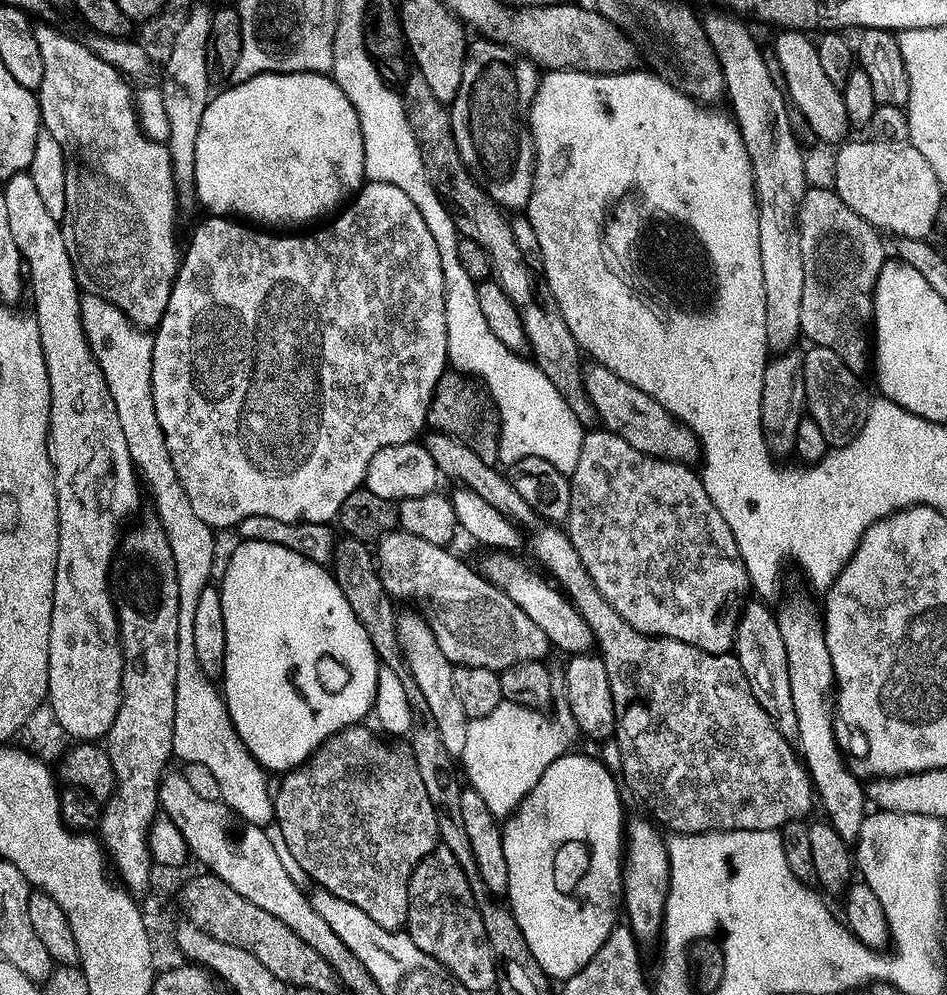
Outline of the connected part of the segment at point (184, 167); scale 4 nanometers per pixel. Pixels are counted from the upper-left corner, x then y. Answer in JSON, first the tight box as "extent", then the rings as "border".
{"extent":[158,4,213,193],"border":[[[204,4],[190,6],[182,29],[176,35],[169,60],[162,66],[162,82],[158,87],[169,122],[169,139],[166,143],[171,154],[172,176],[179,193],[193,189],[196,179],[197,136],[201,129],[202,114],[212,96],[212,79],[207,72],[206,48],[210,34],[213,9]]]}

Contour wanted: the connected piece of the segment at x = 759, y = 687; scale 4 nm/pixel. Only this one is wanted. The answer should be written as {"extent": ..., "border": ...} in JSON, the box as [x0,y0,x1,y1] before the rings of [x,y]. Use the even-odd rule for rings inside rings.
{"extent":[734,601,799,743],"border":[[[749,601],[741,609],[740,620],[736,624],[734,654],[742,666],[743,674],[750,684],[751,693],[758,704],[766,710],[784,740],[799,743],[797,714],[794,711],[794,698],[790,691],[789,664],[786,662],[786,646],[778,629],[776,615],[762,603]]]}

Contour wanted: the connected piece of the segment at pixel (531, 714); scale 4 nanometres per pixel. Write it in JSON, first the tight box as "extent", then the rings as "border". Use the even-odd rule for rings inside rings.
{"extent":[458,701,579,818],"border":[[[567,701],[557,702],[559,703],[551,722],[540,713],[543,711],[523,702],[501,702],[494,710],[490,710],[490,714],[469,719],[466,750],[459,752],[458,756],[460,760],[464,760],[464,772],[468,775],[467,783],[475,792],[482,794],[482,802],[486,802],[490,814],[498,818],[511,816],[517,806],[524,801],[524,795],[536,785],[538,778],[542,778],[546,766],[550,766],[550,762],[563,755],[575,736],[578,736],[579,728],[574,722],[574,716],[570,714]]]}

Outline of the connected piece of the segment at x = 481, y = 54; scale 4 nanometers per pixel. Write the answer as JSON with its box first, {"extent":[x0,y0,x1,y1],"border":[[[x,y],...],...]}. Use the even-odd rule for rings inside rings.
{"extent":[450,38,541,210],"border":[[[476,38],[467,45],[462,82],[450,104],[453,129],[468,128],[468,136],[480,156],[492,168],[475,169],[476,180],[486,185],[494,203],[504,210],[527,209],[532,193],[536,153],[528,131],[528,107],[540,85],[541,73],[527,56],[511,46],[503,48],[491,39]]]}

